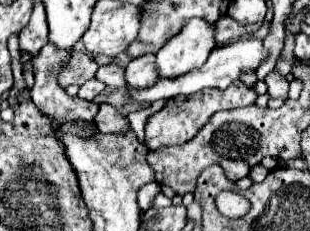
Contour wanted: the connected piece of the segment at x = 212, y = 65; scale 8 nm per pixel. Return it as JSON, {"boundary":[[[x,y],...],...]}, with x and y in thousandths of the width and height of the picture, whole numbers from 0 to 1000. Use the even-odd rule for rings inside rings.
{"boundary":[[[797,160],[797,169],[765,169],[739,195],[719,195],[719,203],[694,203],[681,229],[674,229],[674,255],[661,264],[661,281],[635,307],[616,307],[610,325],[590,325],[577,342],[513,342],[494,377],[481,385],[461,385],[461,394],[435,394],[423,385],[416,394],[416,420],[429,437],[448,437],[448,446],[500,446],[500,437],[519,437],[519,429],[552,429],[552,420],[571,420],[571,411],[623,411],[661,377],[694,377],[694,385],[732,385],[745,359],[771,351],[777,325],[790,316],[810,316],[810,307],[829,307],[835,281],[868,247],[868,221],[855,212],[848,195],[848,169],[829,169],[829,160]]]}

